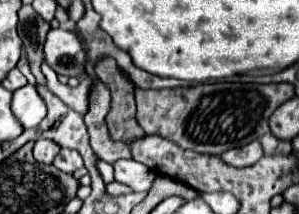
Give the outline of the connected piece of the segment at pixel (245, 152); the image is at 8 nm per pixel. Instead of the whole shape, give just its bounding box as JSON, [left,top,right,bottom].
[221,141,263,167]

